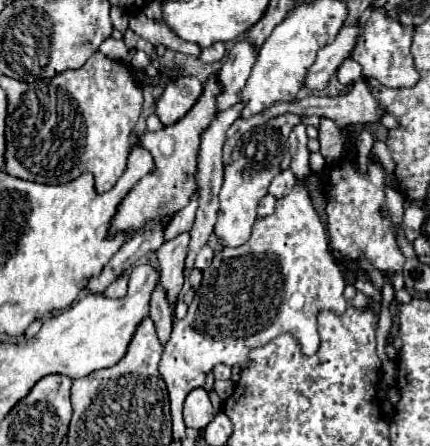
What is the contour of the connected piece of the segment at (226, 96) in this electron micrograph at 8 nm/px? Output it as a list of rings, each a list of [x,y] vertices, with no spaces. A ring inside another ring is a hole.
[[[242,38],[228,52],[226,64],[220,68],[218,78],[222,82],[222,94],[218,96],[218,110],[226,110],[238,102],[238,94],[244,88],[258,58],[256,46]]]

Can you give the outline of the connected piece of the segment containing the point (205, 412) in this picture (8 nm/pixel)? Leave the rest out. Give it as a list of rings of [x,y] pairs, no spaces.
[[[196,388],[188,394],[184,402],[184,422],[188,428],[194,430],[204,430],[216,416],[216,410],[206,394],[204,388]]]

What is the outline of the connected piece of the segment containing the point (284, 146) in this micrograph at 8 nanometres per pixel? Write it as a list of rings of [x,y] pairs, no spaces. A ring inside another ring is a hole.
[[[284,114],[268,120],[262,126],[256,126],[248,130],[236,150],[234,150],[234,162],[224,168],[224,184],[220,190],[220,212],[214,232],[222,240],[224,246],[240,246],[248,240],[252,224],[256,220],[256,208],[258,202],[266,196],[268,184],[274,176],[278,176],[282,170],[290,168],[290,150],[288,150],[288,134],[290,130],[302,122],[306,125],[313,125],[317,129],[320,124],[319,116],[302,116],[298,114]],[[244,140],[244,144],[242,144]]]

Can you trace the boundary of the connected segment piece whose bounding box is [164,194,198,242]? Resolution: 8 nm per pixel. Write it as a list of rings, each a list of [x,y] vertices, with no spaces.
[[[194,194],[194,198],[190,200],[190,204],[180,210],[172,222],[166,226],[164,230],[164,240],[172,240],[172,236],[178,236],[180,232],[190,232],[192,230],[192,220],[196,218],[196,208],[198,208],[198,194]]]

